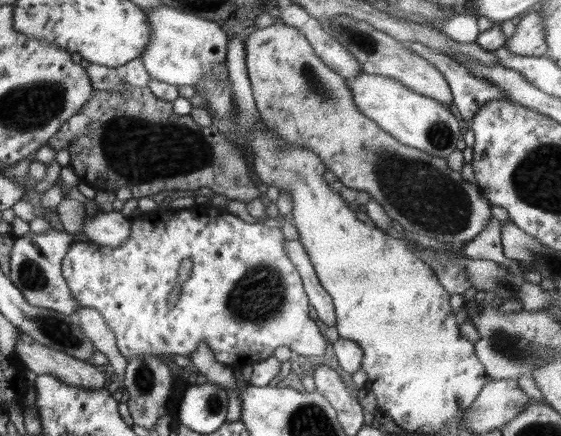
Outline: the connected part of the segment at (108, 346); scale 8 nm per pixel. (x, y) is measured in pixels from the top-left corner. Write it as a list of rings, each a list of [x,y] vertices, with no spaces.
[[[86,307],[80,308],[76,315],[80,319],[82,331],[90,338],[94,347],[109,359],[109,364],[118,377],[120,388],[125,390],[123,381],[125,380],[127,359],[118,351],[115,335],[107,327],[104,317],[98,310]]]

